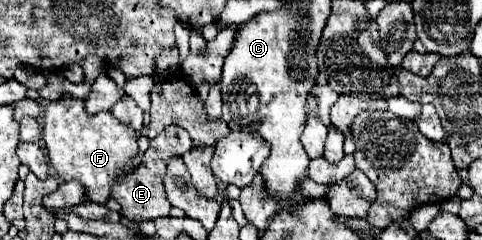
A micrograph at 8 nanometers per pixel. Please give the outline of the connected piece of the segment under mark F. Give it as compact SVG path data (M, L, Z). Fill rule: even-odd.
M66 93L44 107L42 137L56 175L64 181L80 181L86 187L88 199L94 203L108 201L116 177L132 169L130 159L138 151L136 133L130 125L122 125L110 111L90 115L84 109L84 99L76 99Z

